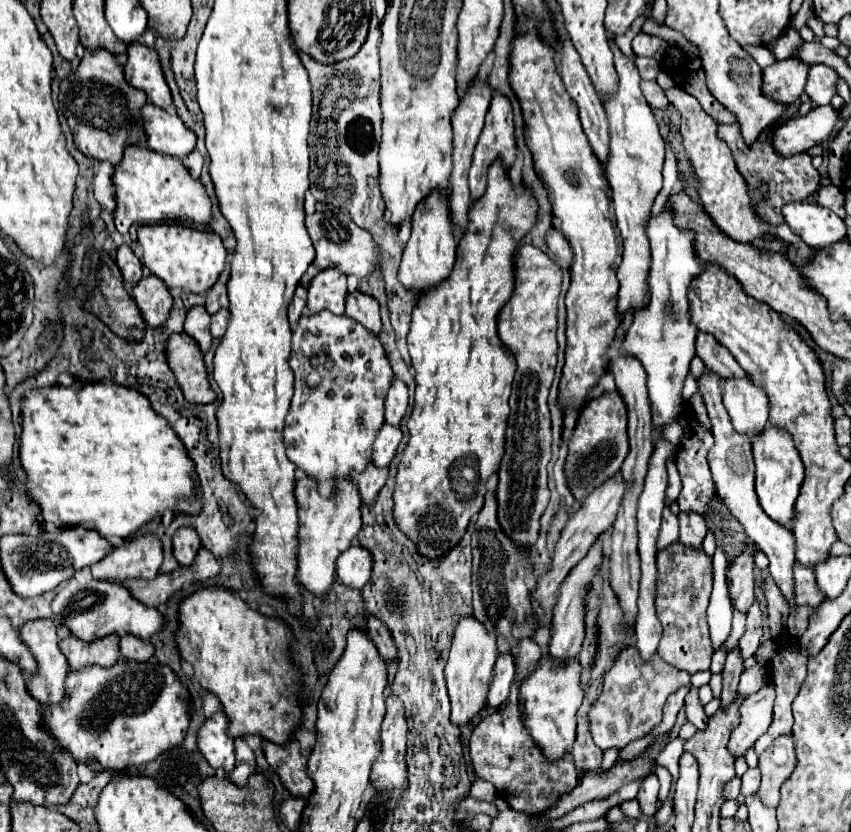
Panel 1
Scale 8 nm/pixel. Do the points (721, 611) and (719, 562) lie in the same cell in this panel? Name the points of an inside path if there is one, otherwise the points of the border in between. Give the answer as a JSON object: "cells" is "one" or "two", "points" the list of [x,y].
{"cells":"one","points":[[719,587]]}

